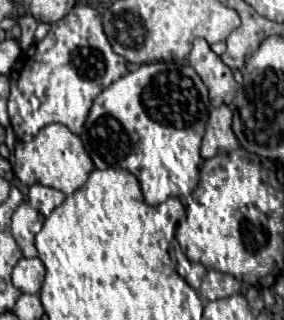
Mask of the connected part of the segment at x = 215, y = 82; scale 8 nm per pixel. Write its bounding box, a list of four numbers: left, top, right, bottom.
[188,38,238,106]

